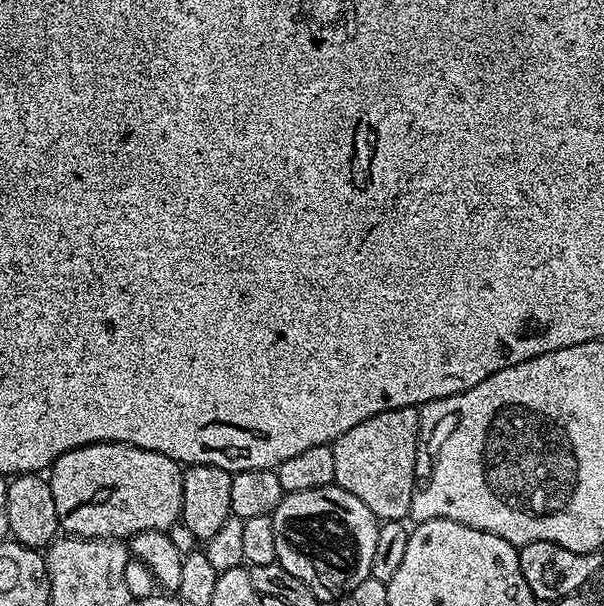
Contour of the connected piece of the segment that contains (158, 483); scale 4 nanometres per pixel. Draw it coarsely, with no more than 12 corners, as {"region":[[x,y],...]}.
{"region":[[89,444],[48,469],[59,529],[84,540],[165,532],[183,465]]}

